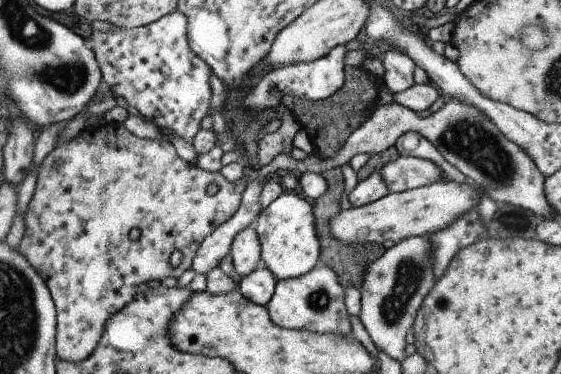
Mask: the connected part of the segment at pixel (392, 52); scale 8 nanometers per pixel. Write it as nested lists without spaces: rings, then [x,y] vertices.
[[[390,48],[382,53],[382,61],[385,67],[382,81],[393,94],[415,84],[412,75],[415,63],[407,53]]]

